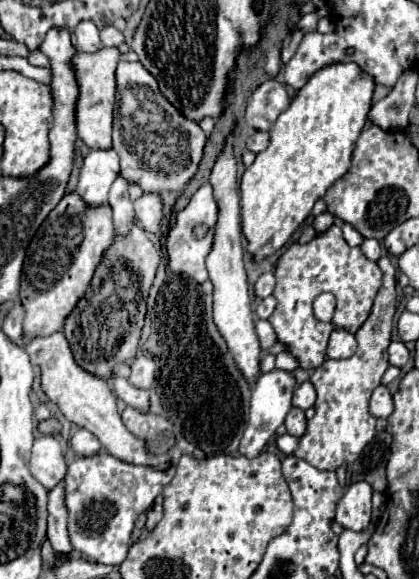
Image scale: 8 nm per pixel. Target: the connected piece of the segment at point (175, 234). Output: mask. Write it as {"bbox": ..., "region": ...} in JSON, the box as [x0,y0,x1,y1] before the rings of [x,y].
{"bbox":[166,183,216,283],"region":[[[206,183],[202,185],[190,199],[190,203],[178,211],[174,227],[166,233],[166,255],[168,255],[168,269],[172,273],[184,273],[196,283],[208,279],[208,271],[204,267],[204,259],[212,247],[212,235],[216,225],[216,199],[212,195],[212,187]]]}

